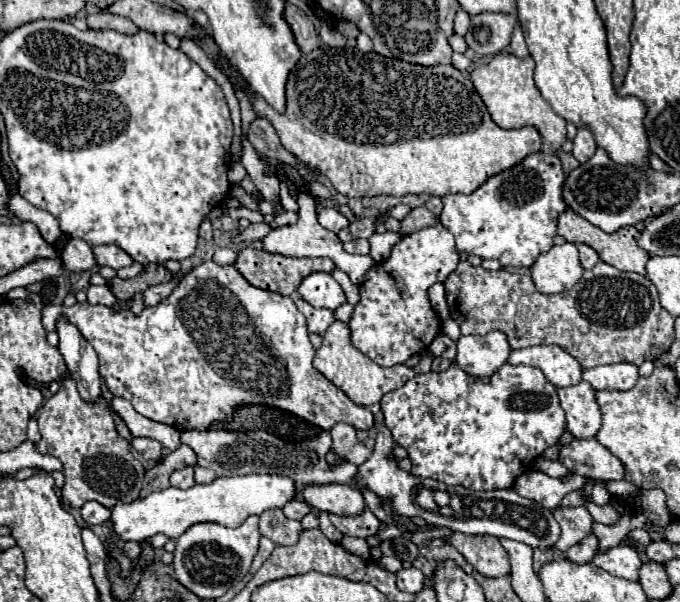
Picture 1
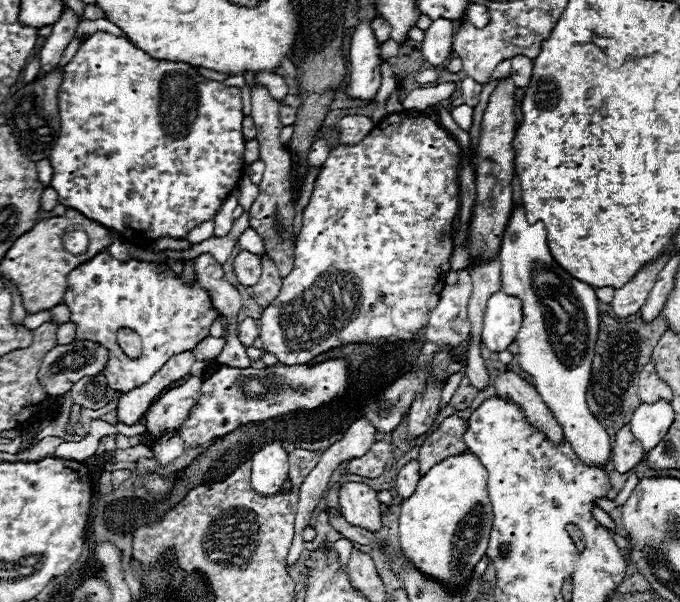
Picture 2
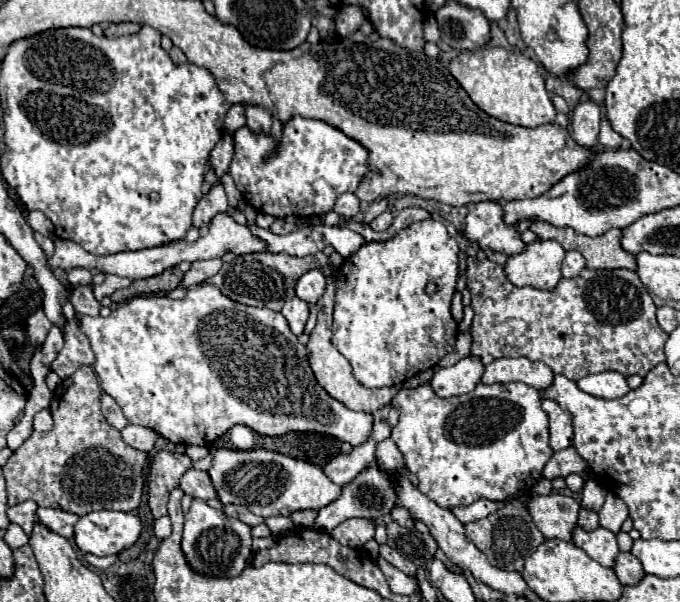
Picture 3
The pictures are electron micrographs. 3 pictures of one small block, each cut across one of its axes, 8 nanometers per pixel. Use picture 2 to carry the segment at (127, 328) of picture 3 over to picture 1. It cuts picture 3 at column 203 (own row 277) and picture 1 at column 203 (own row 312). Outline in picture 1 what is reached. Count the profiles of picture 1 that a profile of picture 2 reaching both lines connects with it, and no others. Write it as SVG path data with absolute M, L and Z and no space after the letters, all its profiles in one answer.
M212 260L194 266L188 274L184 274L168 298L154 308L144 308L140 316L134 316L130 310L112 312L106 306L92 306L88 302L74 304L70 308L44 306L42 324L48 332L56 330L58 318L66 318L74 324L92 344L100 358L100 376L114 396L130 400L142 416L174 426L176 430L206 430L212 422L232 418L234 408L242 404L276 406L324 430L330 430L336 422L346 422L360 430L374 426L374 416L368 408L354 404L312 366L316 350L308 338L306 320L292 298L252 288L252 284L248 284L234 266L218 266Z

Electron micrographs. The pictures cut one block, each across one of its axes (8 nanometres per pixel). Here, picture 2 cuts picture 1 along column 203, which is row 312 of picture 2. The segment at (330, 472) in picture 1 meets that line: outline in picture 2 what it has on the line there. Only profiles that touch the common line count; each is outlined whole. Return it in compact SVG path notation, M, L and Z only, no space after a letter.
M466 270L458 272L458 282L454 286L444 286L440 292L440 302L432 310L428 326L424 330L426 340L438 346L456 346L464 342L470 334L470 320L466 306L472 292L472 280Z

